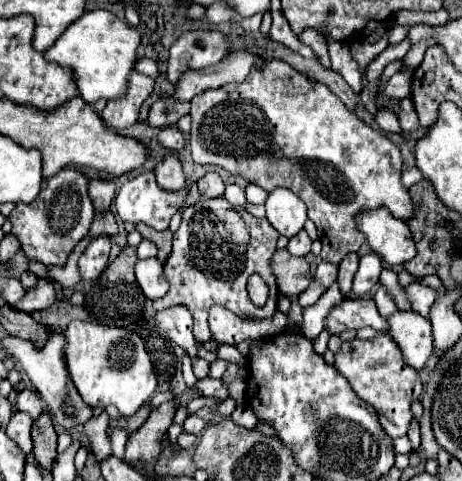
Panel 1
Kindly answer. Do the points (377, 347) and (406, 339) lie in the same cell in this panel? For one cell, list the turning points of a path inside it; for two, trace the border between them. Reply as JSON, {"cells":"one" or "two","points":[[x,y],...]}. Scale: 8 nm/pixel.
{"cells":"two","points":[[388,333],[400,347],[400,350],[402,350],[405,361],[418,371]]}

